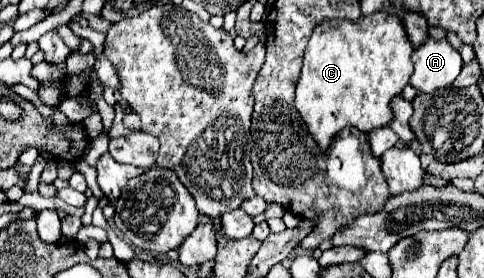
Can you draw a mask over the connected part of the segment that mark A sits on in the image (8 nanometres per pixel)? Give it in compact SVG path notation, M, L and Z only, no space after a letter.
M427 39L419 49L413 51L411 55L411 61L413 61L413 75L411 75L411 85L421 91L421 93L433 93L435 89L441 89L441 87L449 87L457 75L461 73L461 55L449 45L447 39L441 39L441 41L435 41L435 39Z

